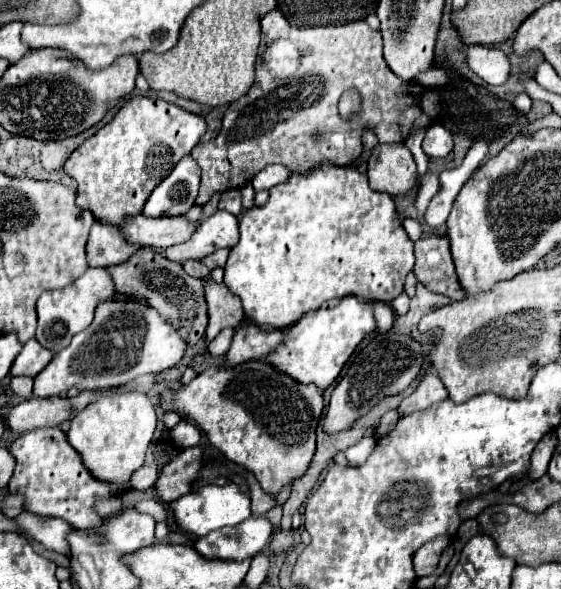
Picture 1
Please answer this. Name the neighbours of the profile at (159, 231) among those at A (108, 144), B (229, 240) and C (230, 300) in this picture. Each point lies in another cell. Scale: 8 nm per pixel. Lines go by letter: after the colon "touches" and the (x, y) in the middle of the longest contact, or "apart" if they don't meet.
A: touches (128, 217)
B: touches (185, 240)
C: apart

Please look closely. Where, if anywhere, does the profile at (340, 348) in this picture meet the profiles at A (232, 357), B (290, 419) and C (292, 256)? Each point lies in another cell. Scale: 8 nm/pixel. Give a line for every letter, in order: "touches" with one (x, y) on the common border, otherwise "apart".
A: touches (275, 346)
B: touches (291, 376)
C: touches (304, 315)

